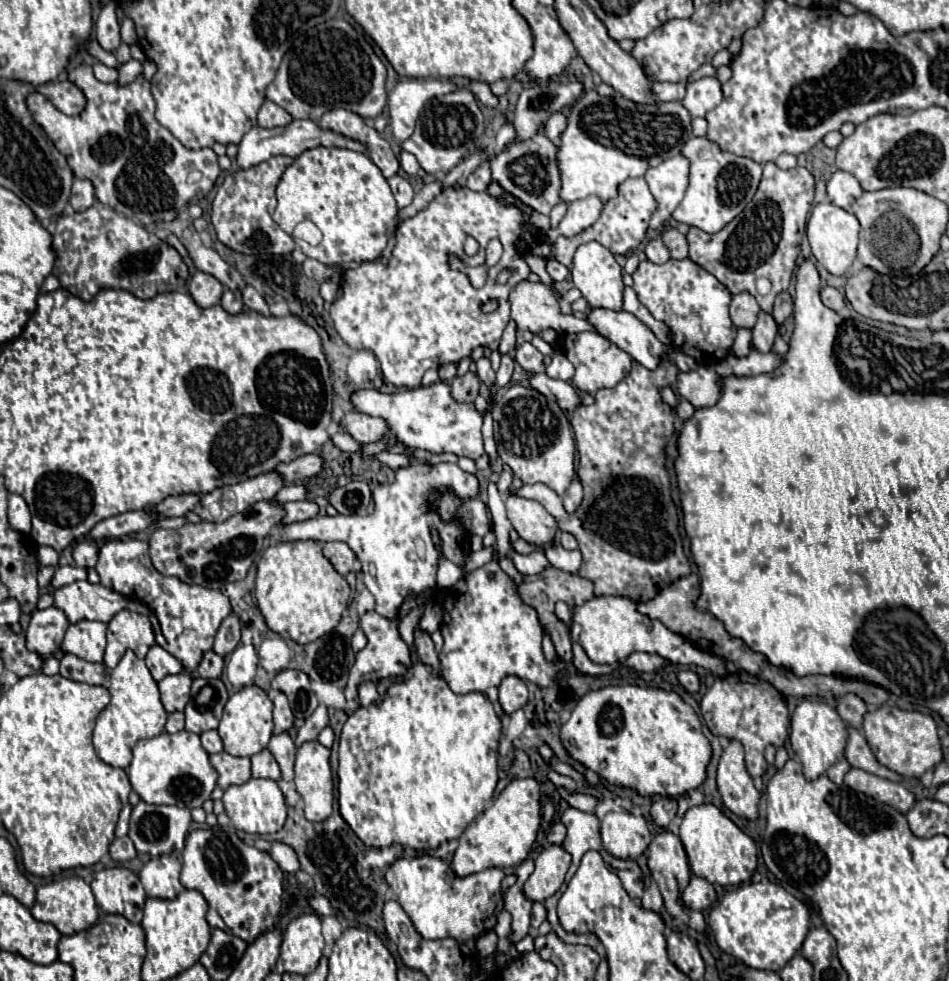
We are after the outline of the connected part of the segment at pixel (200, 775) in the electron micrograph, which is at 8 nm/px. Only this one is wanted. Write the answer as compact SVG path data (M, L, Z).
M187 730L179 734L161 732L155 738L139 740L133 748L133 758L127 770L133 790L147 804L173 804L179 808L197 808L213 792L217 782L217 772L209 764L209 756L203 750L199 736Z

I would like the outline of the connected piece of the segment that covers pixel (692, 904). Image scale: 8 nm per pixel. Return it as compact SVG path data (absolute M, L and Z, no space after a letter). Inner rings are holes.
M693 876L689 886L683 892L683 902L691 910L705 910L705 908L713 906L715 900L717 900L717 894L715 894L713 884L703 880L701 876Z

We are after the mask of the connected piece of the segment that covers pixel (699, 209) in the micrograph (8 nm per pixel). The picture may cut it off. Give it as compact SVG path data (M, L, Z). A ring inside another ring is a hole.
M707 136L691 138L683 148L683 156L689 160L689 186L685 198L675 208L673 218L689 226L697 226L709 234L719 232L737 214L741 214L747 202L753 198L763 168L751 158L719 150L719 146L715 146L715 142L711 142Z

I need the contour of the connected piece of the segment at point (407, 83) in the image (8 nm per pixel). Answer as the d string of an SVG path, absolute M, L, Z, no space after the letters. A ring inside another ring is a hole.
M401 80L389 94L389 118L395 140L405 142L413 134L417 116L423 110L425 100L433 98L435 94L447 94L453 90L457 90L457 86L449 80Z

